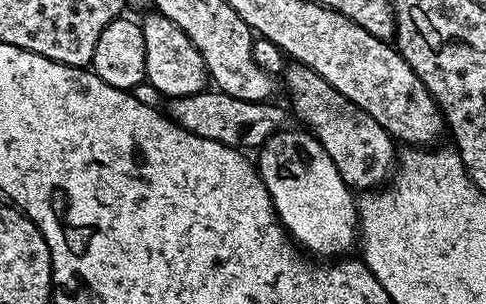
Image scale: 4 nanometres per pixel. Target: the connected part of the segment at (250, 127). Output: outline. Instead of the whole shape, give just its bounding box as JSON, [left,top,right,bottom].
[167,89,285,149]

